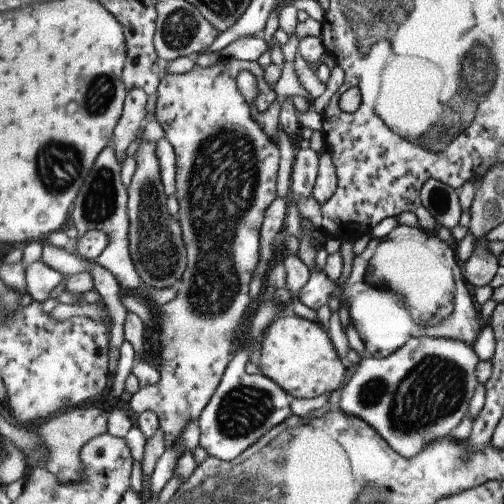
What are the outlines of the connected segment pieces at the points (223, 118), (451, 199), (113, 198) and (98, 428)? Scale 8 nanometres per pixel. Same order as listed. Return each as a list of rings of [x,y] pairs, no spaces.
[[[219,60],[209,68],[193,66],[187,74],[163,74],[157,86],[155,120],[163,128],[165,138],[175,150],[175,198],[179,200],[179,214],[175,216],[183,230],[183,242],[187,250],[187,264],[183,278],[175,286],[177,294],[171,302],[159,308],[159,380],[151,386],[141,386],[127,402],[131,412],[153,412],[159,420],[159,430],[165,438],[165,450],[175,448],[183,430],[197,422],[203,408],[211,400],[215,388],[219,388],[221,376],[235,356],[233,338],[241,324],[249,298],[249,282],[259,264],[259,238],[261,224],[267,208],[275,200],[275,176],[279,164],[279,148],[263,134],[259,124],[251,118],[249,104],[243,102],[237,90],[237,74],[251,72],[257,80],[255,110],[265,112],[275,102],[275,92],[263,82],[263,70],[255,62],[243,60]]]
[[[425,180],[421,186],[421,204],[433,214],[437,224],[449,230],[459,224],[463,214],[457,190],[439,180]]]
[[[111,146],[103,148],[97,154],[97,158],[95,158],[83,186],[79,188],[79,192],[75,196],[69,224],[77,230],[77,238],[81,238],[89,230],[107,232],[107,236],[111,236],[111,244],[107,244],[103,254],[97,256],[93,262],[113,274],[113,278],[117,280],[121,292],[133,292],[139,286],[141,278],[139,278],[139,274],[137,274],[137,270],[135,270],[135,266],[131,262],[131,252],[129,252],[127,188],[125,188],[125,184],[121,180],[121,162],[117,160],[117,154],[115,154],[115,150]]]
[[[91,406],[91,408],[75,408],[75,410],[69,410],[65,414],[53,416],[51,420],[47,420],[47,424],[31,426],[33,430],[37,430],[43,436],[43,440],[47,444],[49,456],[47,456],[45,468],[61,484],[73,484],[73,482],[81,480],[81,470],[83,470],[83,464],[81,464],[81,448],[87,442],[91,442],[93,438],[107,434],[107,420],[109,420],[109,414],[107,412]]]

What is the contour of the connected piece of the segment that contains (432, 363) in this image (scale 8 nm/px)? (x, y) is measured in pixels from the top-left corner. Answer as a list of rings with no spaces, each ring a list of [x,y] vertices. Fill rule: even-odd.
[[[483,326],[473,344],[465,344],[463,340],[453,338],[409,338],[399,350],[395,350],[387,358],[361,358],[355,374],[341,392],[337,408],[349,416],[359,416],[361,420],[365,420],[395,452],[405,458],[411,458],[419,450],[423,450],[425,444],[451,436],[451,430],[467,416],[467,404],[473,396],[475,386],[479,384],[475,380],[475,366],[479,360],[491,360],[493,354],[495,332],[491,326]]]

